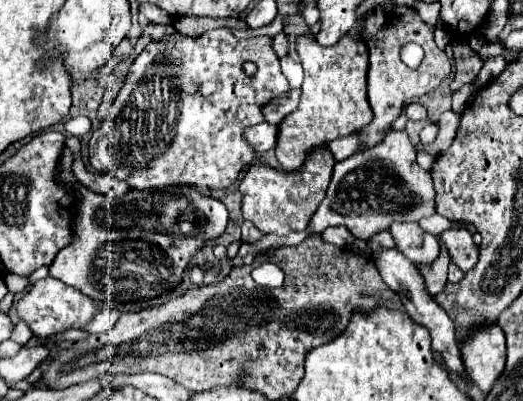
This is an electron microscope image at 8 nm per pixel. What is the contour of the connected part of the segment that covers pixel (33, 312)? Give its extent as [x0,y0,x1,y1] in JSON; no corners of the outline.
[16,277,98,337]

